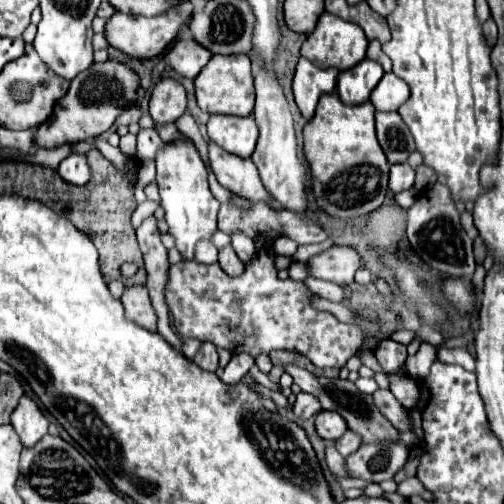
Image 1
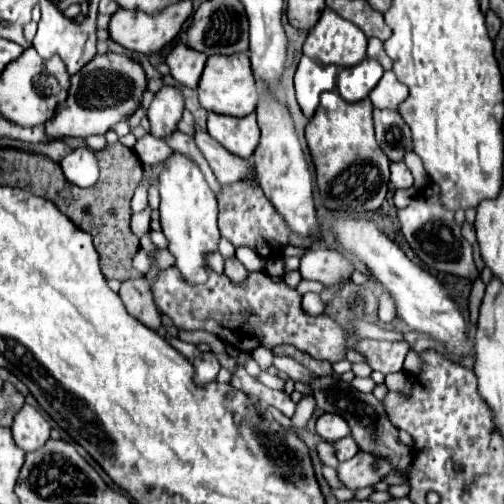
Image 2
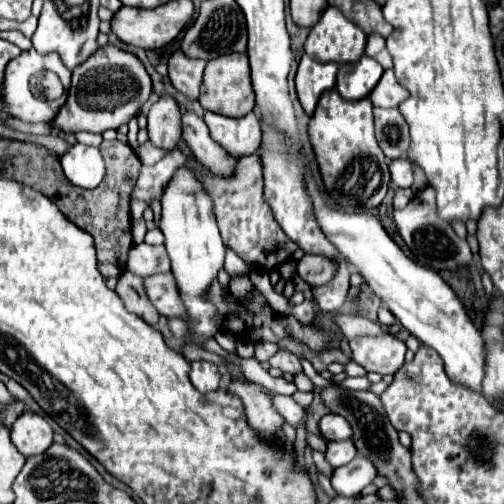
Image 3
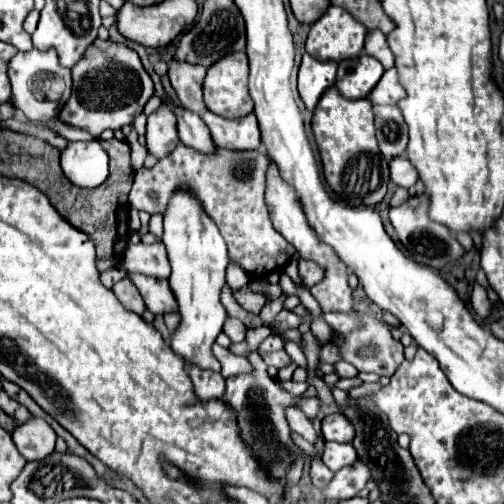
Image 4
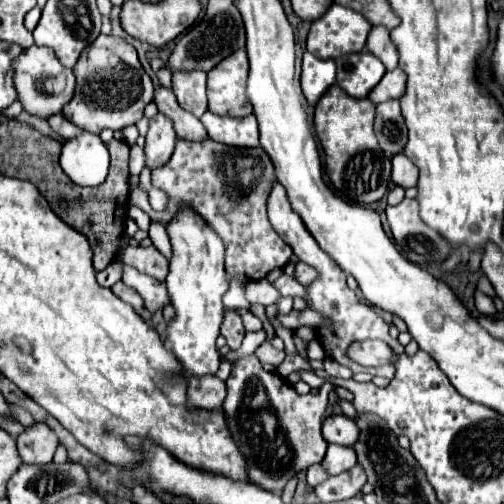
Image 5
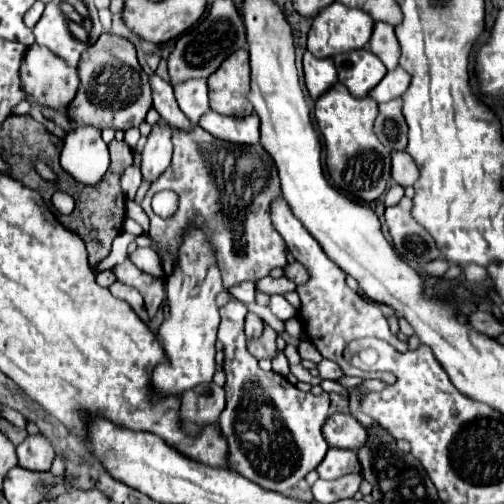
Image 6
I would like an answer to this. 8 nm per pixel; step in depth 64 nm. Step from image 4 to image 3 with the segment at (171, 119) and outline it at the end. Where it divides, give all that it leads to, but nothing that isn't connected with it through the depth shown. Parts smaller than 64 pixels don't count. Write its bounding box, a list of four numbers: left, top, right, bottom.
[148,96,180,150]

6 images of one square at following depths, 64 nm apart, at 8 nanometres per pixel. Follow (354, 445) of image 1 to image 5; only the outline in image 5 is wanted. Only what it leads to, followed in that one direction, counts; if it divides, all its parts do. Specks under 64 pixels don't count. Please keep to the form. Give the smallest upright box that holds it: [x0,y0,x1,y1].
[322,444,356,476]

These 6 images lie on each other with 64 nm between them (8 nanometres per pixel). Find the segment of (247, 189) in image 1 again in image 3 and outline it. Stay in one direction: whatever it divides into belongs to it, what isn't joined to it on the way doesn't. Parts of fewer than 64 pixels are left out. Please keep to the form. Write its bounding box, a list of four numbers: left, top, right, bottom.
[182,112,236,176]

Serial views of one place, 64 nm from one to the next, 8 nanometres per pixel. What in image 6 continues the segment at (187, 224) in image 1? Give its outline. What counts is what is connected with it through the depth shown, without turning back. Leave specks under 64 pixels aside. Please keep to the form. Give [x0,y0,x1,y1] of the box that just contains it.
[152,228,226,396]

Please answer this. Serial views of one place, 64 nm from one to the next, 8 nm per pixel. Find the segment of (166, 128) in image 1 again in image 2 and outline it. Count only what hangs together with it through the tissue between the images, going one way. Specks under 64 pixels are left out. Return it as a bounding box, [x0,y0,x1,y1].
[165,131,222,194]

